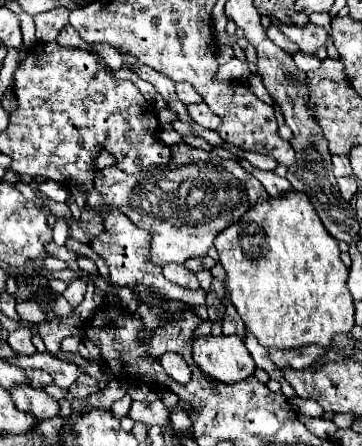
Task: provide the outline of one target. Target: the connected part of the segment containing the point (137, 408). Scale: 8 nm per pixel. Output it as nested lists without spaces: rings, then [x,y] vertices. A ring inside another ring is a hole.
[[[156,400],[156,402],[150,402],[150,404],[144,404],[144,402],[132,402],[132,408],[128,412],[128,416],[136,422],[144,422],[146,426],[166,426],[170,424],[170,408],[166,408],[162,404],[162,400]]]

